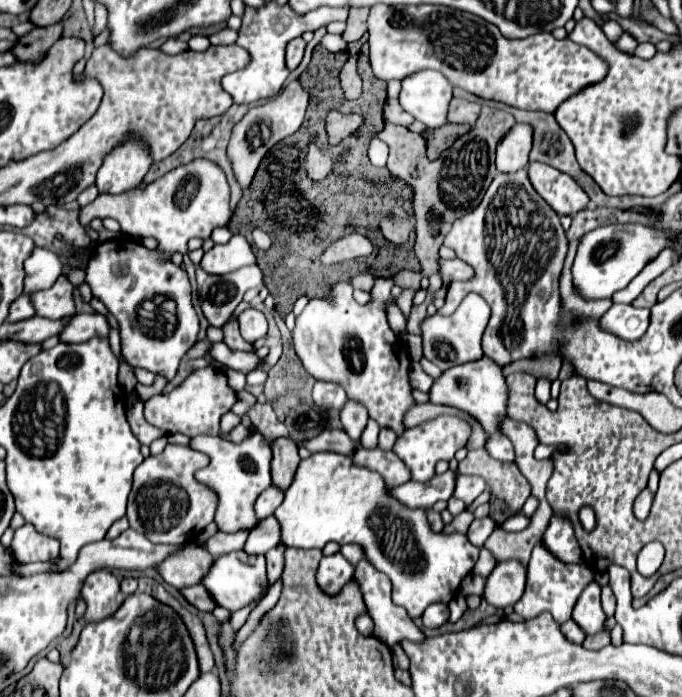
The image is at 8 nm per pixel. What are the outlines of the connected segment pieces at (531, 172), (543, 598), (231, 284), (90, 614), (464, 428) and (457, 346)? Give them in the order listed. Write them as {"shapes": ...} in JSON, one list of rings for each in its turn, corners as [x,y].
{"shapes":[[[[530,162],[528,164],[528,178],[534,186],[534,190],[558,212],[560,216],[564,214],[576,214],[586,208],[588,196],[586,192],[578,186],[574,178],[568,174],[542,164],[542,162]]],[[[540,540],[536,544],[536,548],[532,550],[532,558],[528,562],[528,584],[526,584],[526,592],[524,596],[516,602],[514,612],[518,616],[522,616],[524,620],[530,620],[534,616],[538,616],[540,612],[550,612],[558,624],[566,622],[572,616],[572,608],[580,596],[580,592],[584,590],[584,584],[588,584],[588,580],[594,580],[594,570],[588,568],[586,564],[566,564],[562,560],[558,560]]],[[[244,266],[238,272],[224,276],[208,276],[202,268],[196,268],[196,278],[202,312],[216,328],[226,324],[236,306],[242,302],[246,290],[262,286],[262,274],[258,266]]],[[[108,570],[92,572],[84,580],[80,596],[86,602],[84,618],[88,622],[104,620],[104,618],[112,616],[124,602],[124,594],[120,592],[118,578],[114,574],[110,574]]],[[[436,416],[432,420],[426,420],[422,424],[418,424],[416,428],[410,428],[406,430],[394,444],[394,452],[404,460],[404,464],[410,468],[412,472],[412,480],[416,482],[426,482],[430,480],[434,474],[432,474],[432,468],[438,460],[450,460],[454,458],[456,450],[464,448],[468,438],[470,438],[470,424],[458,416]]],[[[468,294],[462,302],[462,306],[452,314],[452,316],[442,316],[442,314],[434,314],[424,318],[424,322],[420,324],[422,330],[422,348],[424,348],[424,356],[436,364],[440,370],[448,370],[452,366],[470,362],[470,360],[478,360],[482,356],[482,334],[484,328],[488,324],[490,318],[490,308],[486,306],[484,298],[476,296],[476,294]]]]}

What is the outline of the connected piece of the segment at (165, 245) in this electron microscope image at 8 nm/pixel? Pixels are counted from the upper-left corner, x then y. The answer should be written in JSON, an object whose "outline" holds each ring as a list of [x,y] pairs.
{"outline":[[[194,160],[192,164],[180,166],[160,180],[154,180],[146,190],[138,188],[132,196],[104,196],[100,194],[92,204],[80,208],[78,222],[90,226],[94,218],[114,218],[120,222],[122,232],[132,238],[150,236],[158,240],[156,250],[162,252],[162,260],[170,260],[176,252],[188,252],[190,238],[210,238],[212,230],[230,222],[230,188],[224,172],[208,160]]]}

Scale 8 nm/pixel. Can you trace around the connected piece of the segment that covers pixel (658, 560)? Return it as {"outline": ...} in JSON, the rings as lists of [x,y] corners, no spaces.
{"outline":[[[654,541],[646,544],[637,557],[638,572],[645,577],[652,576],[661,566],[664,555],[665,549],[660,542]]]}

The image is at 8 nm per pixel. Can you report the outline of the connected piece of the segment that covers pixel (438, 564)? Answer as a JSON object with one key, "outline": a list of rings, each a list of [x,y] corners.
{"outline":[[[314,452],[308,458],[300,460],[294,480],[286,492],[286,498],[276,508],[274,516],[280,524],[280,542],[284,546],[322,550],[328,542],[358,544],[364,550],[366,560],[392,580],[392,586],[394,586],[392,602],[396,606],[406,608],[412,620],[422,616],[428,604],[434,604],[434,602],[448,604],[460,592],[460,584],[472,572],[480,550],[472,546],[464,534],[432,532],[426,520],[424,508],[404,506],[390,494],[390,488],[386,486],[384,478],[378,472],[358,466],[352,462],[350,456],[336,454],[336,452]]]}

